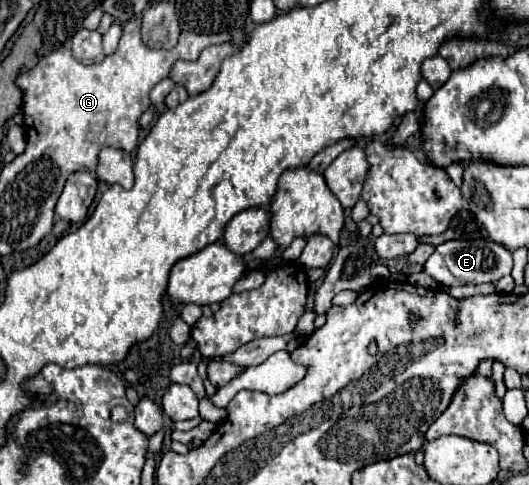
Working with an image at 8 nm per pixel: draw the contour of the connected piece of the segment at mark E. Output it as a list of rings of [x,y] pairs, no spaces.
[[[463,239],[463,241],[445,241],[437,245],[435,253],[427,259],[423,267],[425,273],[429,273],[441,285],[463,285],[463,283],[481,285],[481,283],[495,283],[503,275],[509,275],[513,267],[513,259],[511,259],[511,251],[499,243],[483,241],[483,239],[477,241]]]

